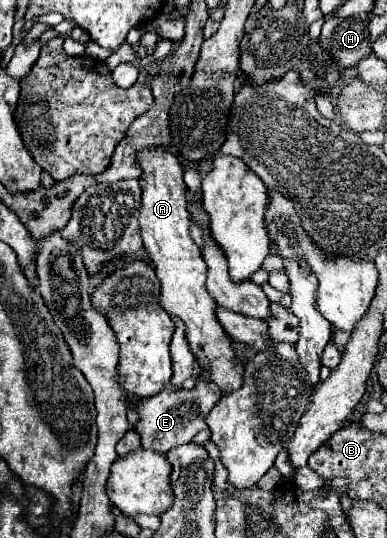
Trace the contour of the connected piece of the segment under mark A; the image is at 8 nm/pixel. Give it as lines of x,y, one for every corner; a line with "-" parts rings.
143,147
137,151
137,165
141,169
139,185
141,185
141,215
139,215
139,229
141,229
141,239
143,247
147,251
147,257
151,259
157,277
161,281
161,307
181,319
185,323
185,339
189,343
191,353
195,355
199,367
203,371
209,371
205,375
207,381
215,383
225,395
229,391
237,391
243,385
243,371
245,371
245,361
237,359
237,353
231,347
231,337
225,335
223,327
219,325
215,317
215,301
205,289
205,277
207,277
207,267
201,255
201,249
191,241
189,237
189,211
187,211
187,185
183,183
183,167
179,165
177,157
169,153
165,147

